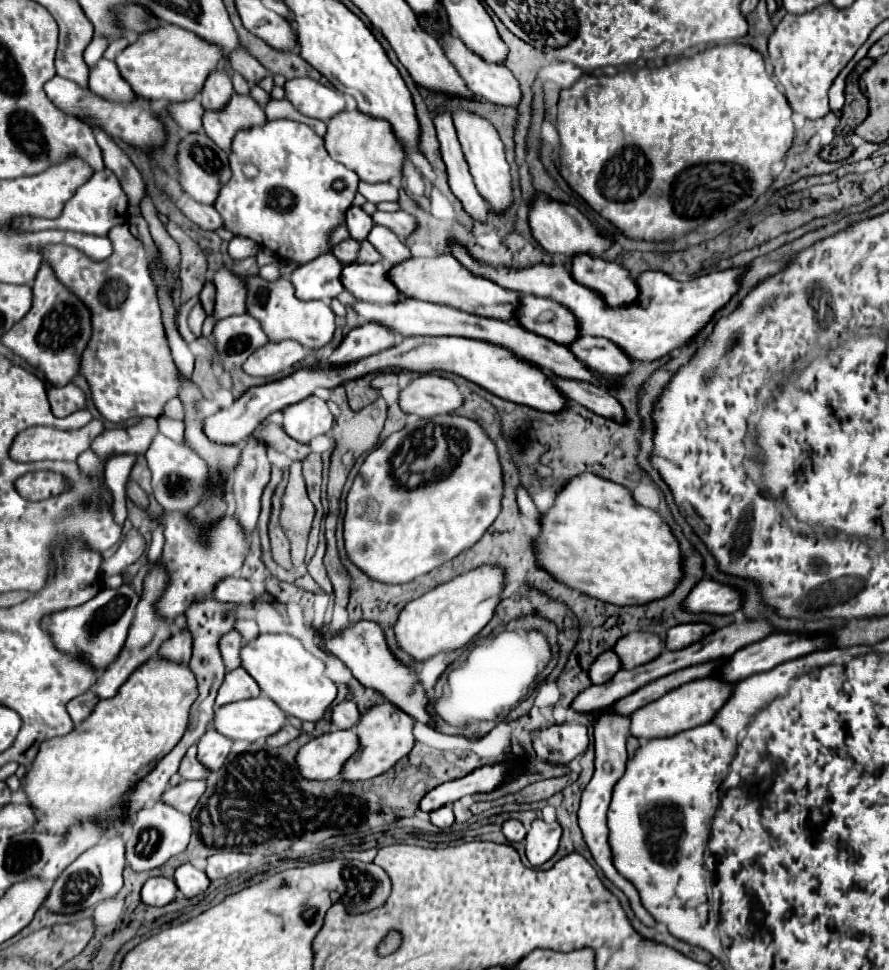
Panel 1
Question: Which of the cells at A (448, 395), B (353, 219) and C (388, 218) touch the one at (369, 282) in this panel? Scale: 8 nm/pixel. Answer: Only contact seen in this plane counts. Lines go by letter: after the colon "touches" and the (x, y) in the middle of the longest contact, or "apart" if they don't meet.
A: apart
B: apart
C: apart

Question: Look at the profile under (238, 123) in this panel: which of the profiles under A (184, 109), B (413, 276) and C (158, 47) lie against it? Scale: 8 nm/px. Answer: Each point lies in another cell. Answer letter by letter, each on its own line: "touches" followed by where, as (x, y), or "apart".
A: touches (202, 120)
B: apart
C: apart

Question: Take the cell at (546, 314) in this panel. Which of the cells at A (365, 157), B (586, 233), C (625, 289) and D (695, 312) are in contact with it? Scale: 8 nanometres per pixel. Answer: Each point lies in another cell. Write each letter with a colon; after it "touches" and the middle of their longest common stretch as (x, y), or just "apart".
A: apart
B: apart
C: apart
D: touches (563, 305)

